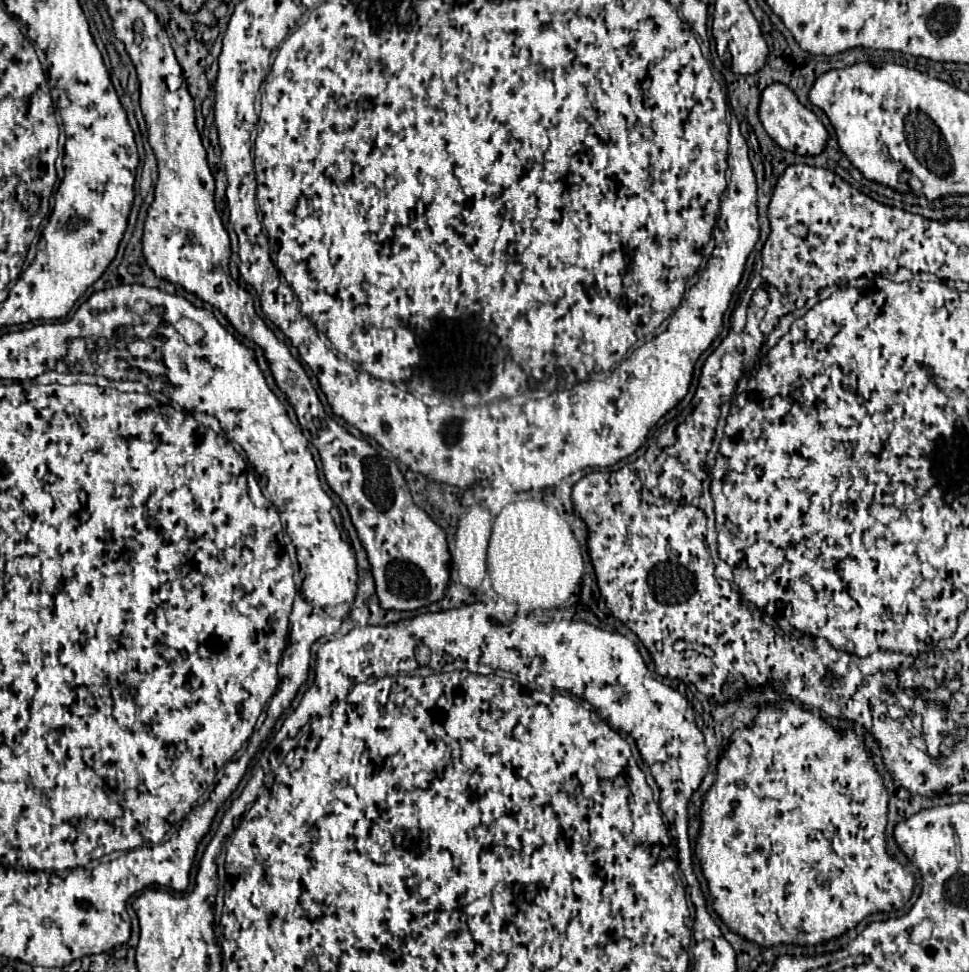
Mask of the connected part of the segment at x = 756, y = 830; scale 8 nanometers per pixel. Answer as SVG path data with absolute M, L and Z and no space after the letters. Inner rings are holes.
M786 701L782 703L780 707L764 707L760 709L758 717L756 717L756 727L750 727L750 729L742 729L742 731L734 731L732 735L732 741L728 745L728 749L724 751L720 763L718 763L718 775L716 775L716 781L714 785L710 787L708 795L704 795L704 819L702 819L702 829L700 829L700 837L698 837L698 843L696 843L696 857L700 859L700 865L702 865L702 873L708 881L708 889L710 889L710 895L712 895L712 907L714 911L722 917L722 921L730 927L730 931L750 939L750 941L756 941L758 945L764 945L764 947L770 947L770 945L778 945L778 943L798 943L798 945L818 945L818 943L824 943L832 937L838 937L842 935L844 931L856 927L864 917L872 915L872 913L880 913L880 911L898 911L904 907L904 903L912 897L912 891L914 891L914 875L902 867L898 861L894 861L888 851L886 851L886 839L884 839L884 829L886 829L886 817L888 817L888 793L884 789L884 783L882 783L882 777L878 775L866 747L864 747L864 741L854 733L854 731L846 731L846 735L840 735L832 725L828 725L826 721L822 721L820 717L816 717L814 713L810 711L804 711L802 707ZM738 781L744 783L744 787L738 787Z

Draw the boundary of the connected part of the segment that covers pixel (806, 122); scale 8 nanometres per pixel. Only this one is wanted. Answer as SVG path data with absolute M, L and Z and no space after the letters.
M772 83L762 91L760 97L760 107L758 107L758 115L760 121L766 129L766 133L782 147L788 149L792 153L798 155L818 155L824 151L826 139L828 139L828 131L822 125L822 121L814 115L814 111L806 109L798 97L794 95L794 91L790 87L786 87L784 83Z

